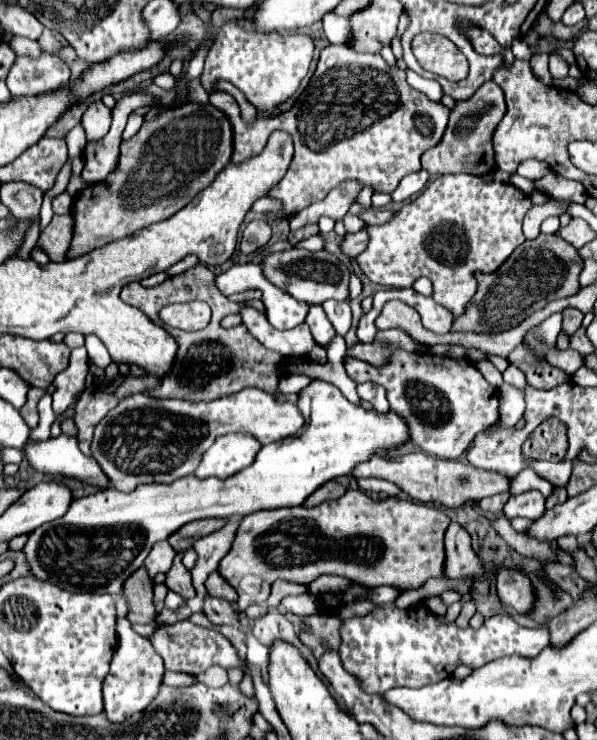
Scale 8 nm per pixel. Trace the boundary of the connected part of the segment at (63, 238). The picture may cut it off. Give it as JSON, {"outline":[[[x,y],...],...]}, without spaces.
{"outline":[[[69,214],[53,216],[51,224],[45,230],[41,230],[35,246],[45,250],[49,260],[53,260],[53,262],[65,260],[65,252],[71,242],[71,226],[73,226],[73,222],[71,222]]]}

